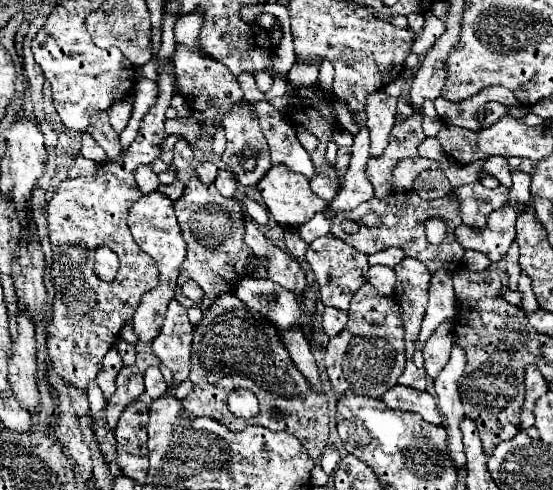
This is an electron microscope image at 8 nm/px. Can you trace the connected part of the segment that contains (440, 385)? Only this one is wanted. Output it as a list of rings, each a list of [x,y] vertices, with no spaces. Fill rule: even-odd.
[[[454,346],[450,362],[444,366],[444,370],[440,372],[440,376],[434,382],[438,410],[444,416],[444,428],[448,432],[448,452],[450,452],[450,458],[458,472],[466,464],[462,432],[460,432],[460,422],[464,420],[464,408],[460,402],[460,394],[458,394],[458,378],[462,376],[464,366],[466,366],[464,350]]]

